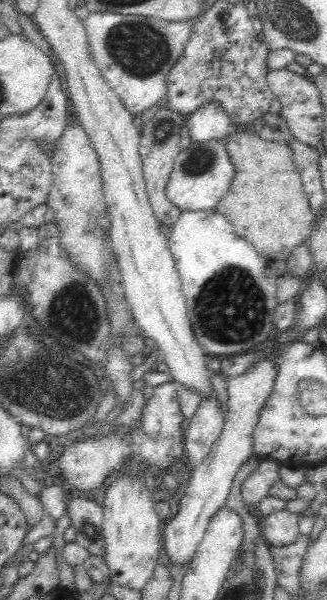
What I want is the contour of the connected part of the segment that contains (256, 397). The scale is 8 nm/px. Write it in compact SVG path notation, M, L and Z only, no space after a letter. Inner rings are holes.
M263 359L257 365L253 365L253 369L249 369L248 372L226 378L229 411L222 432L212 445L209 455L187 479L177 514L165 522L161 528L162 550L171 561L172 566L190 563L194 559L207 525L209 525L210 517L213 517L213 513L217 509L226 505L235 473L241 467L241 463L251 459L251 453L253 453L251 433L253 433L254 426L257 425L257 413L261 411L261 405L265 403L266 397L269 397L269 391L273 389L273 375L277 373L277 369L278 363L273 363L271 359Z

